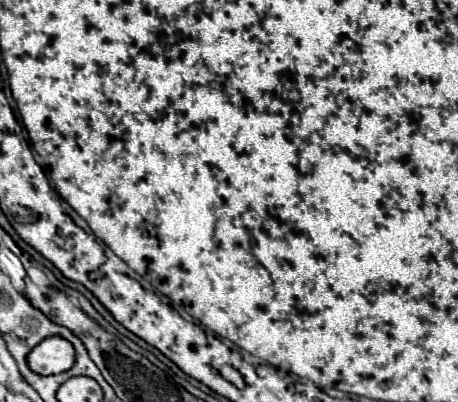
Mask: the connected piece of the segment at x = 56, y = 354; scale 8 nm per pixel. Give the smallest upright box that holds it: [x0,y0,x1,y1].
[27,337,73,375]

